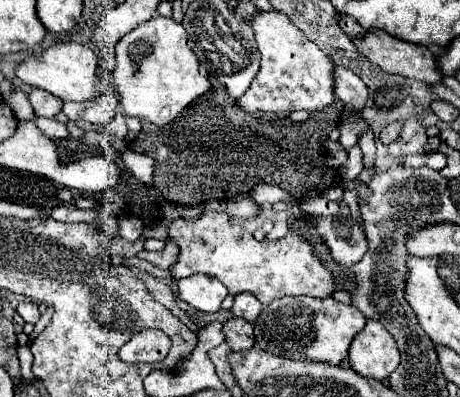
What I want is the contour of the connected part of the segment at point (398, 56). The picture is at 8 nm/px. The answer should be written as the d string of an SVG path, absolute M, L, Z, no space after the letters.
M373 29L367 31L365 37L355 39L353 43L371 63L375 63L377 67L381 67L387 73L395 73L395 75L403 75L403 77L409 77L409 79L417 79L417 81L423 81L427 85L439 85L443 81L443 73L437 69L435 55L423 45L405 43L405 41L399 41L399 39L391 37L385 31L373 31Z

